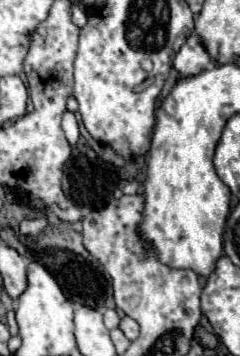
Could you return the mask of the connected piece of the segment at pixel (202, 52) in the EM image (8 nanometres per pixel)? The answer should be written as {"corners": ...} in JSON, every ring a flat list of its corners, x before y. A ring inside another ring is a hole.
{"corners":[[191,33,185,39,179,53,175,55,173,67,177,69,179,77,183,77,183,73,199,73,199,69,213,67,213,59,209,57,209,53,197,33]]}

